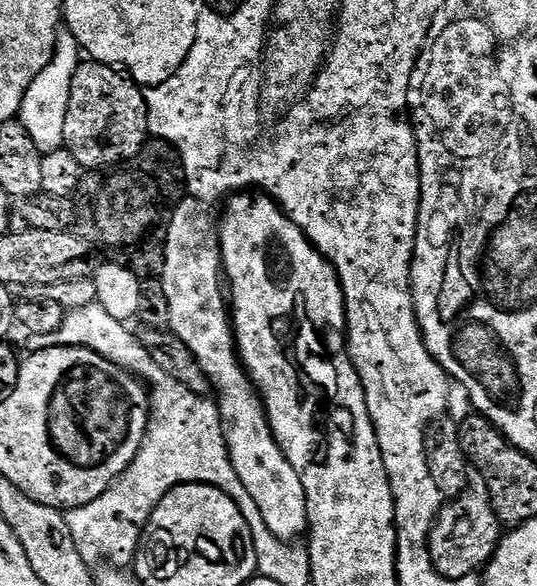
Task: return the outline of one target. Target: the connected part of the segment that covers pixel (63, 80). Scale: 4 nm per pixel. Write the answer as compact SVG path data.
M70 31L60 32L55 54L49 67L45 67L45 71L41 71L37 79L33 79L29 91L25 91L25 99L19 108L17 120L25 127L25 131L29 131L33 143L37 143L42 154L64 148L65 111L69 107L73 75L80 64L81 50L77 39Z

